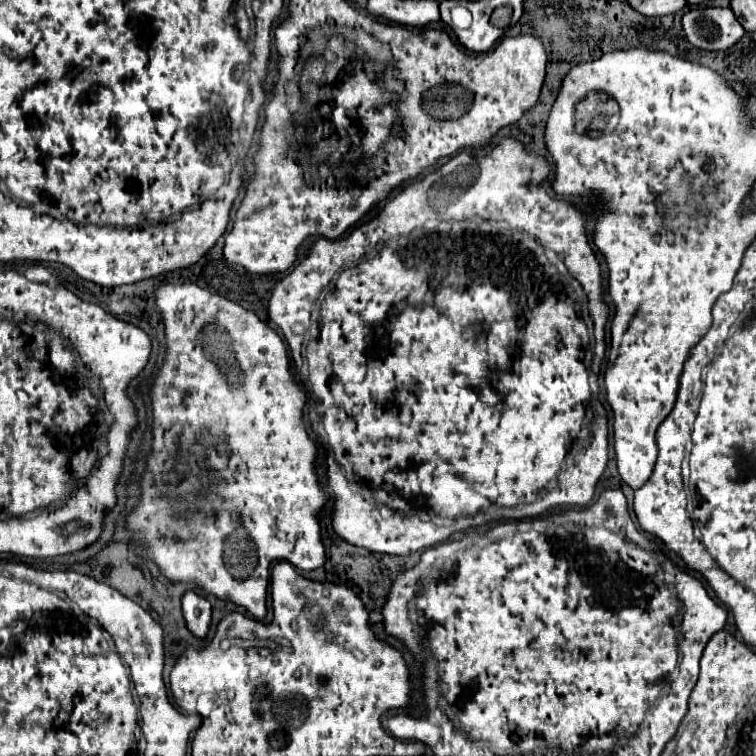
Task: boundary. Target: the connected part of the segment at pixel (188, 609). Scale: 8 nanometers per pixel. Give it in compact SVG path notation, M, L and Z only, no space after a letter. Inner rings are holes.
M186 591L186 595L182 597L182 607L188 629L196 637L204 637L210 625L210 603L206 601L206 597L202 597L200 591Z

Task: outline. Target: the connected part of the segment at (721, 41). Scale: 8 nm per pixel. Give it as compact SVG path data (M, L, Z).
M730 7L688 9L682 15L682 29L692 45L708 51L728 49L744 35L744 27Z

